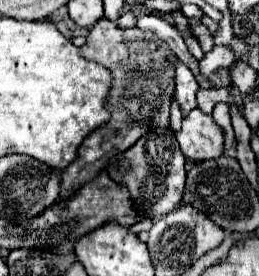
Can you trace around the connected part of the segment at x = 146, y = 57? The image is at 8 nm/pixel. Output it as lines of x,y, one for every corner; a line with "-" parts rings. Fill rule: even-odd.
102,18
86,36
86,46
80,48
82,56
106,66
112,70
112,88
106,100
106,108
112,114
112,120
102,128
94,130
80,146
76,162
72,162
62,172
62,192
60,198
70,196
78,184
92,180
102,166
110,160
110,156
124,152
130,148
142,134
154,128
168,128
170,126
170,102
174,94
174,66
166,64
164,52
168,44
164,44
156,34
142,32
138,28
122,30
116,22

